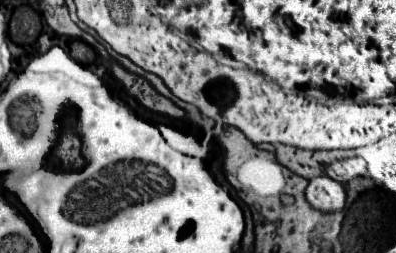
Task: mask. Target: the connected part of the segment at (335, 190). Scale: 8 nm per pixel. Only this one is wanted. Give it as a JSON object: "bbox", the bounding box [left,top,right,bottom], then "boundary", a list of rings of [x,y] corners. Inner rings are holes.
{"bbox":[305,177,345,211],"boundary":[[[313,177],[305,191],[307,201],[319,211],[339,211],[345,207],[345,187],[329,177]]]}

